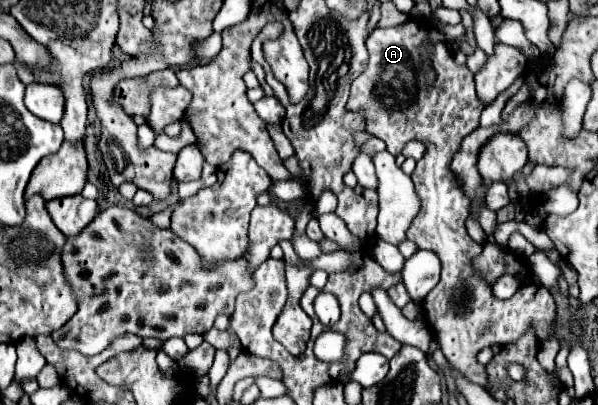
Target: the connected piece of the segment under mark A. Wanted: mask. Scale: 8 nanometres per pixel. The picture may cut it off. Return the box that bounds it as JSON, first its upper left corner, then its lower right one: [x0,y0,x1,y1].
[347,20,555,386]

